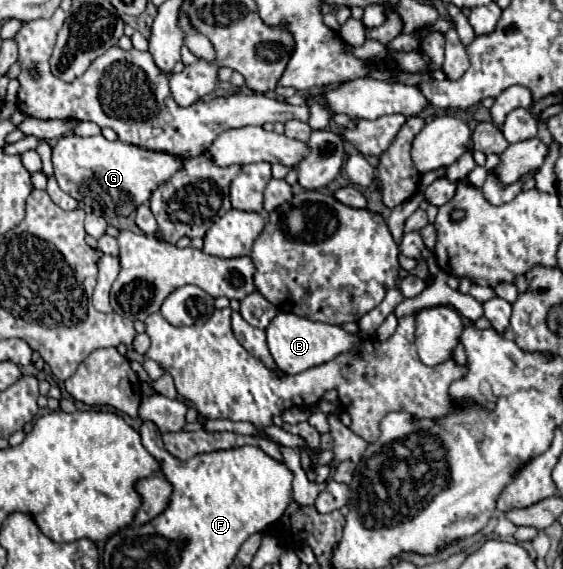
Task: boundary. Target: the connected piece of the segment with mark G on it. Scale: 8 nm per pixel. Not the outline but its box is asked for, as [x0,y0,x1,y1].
[52,133,188,217]

